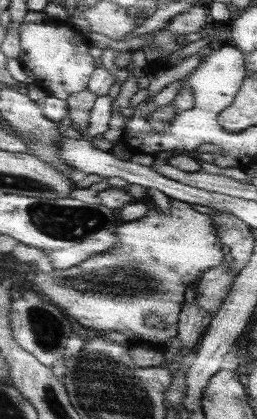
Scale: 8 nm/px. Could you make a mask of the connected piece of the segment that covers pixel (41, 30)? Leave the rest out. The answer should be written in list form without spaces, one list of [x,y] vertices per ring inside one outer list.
[[[54,21],[23,23],[18,31],[21,45],[19,60],[31,70],[35,82],[48,95],[67,100],[72,94],[86,89],[96,66],[94,57],[89,53],[91,46],[85,34],[69,23]]]

